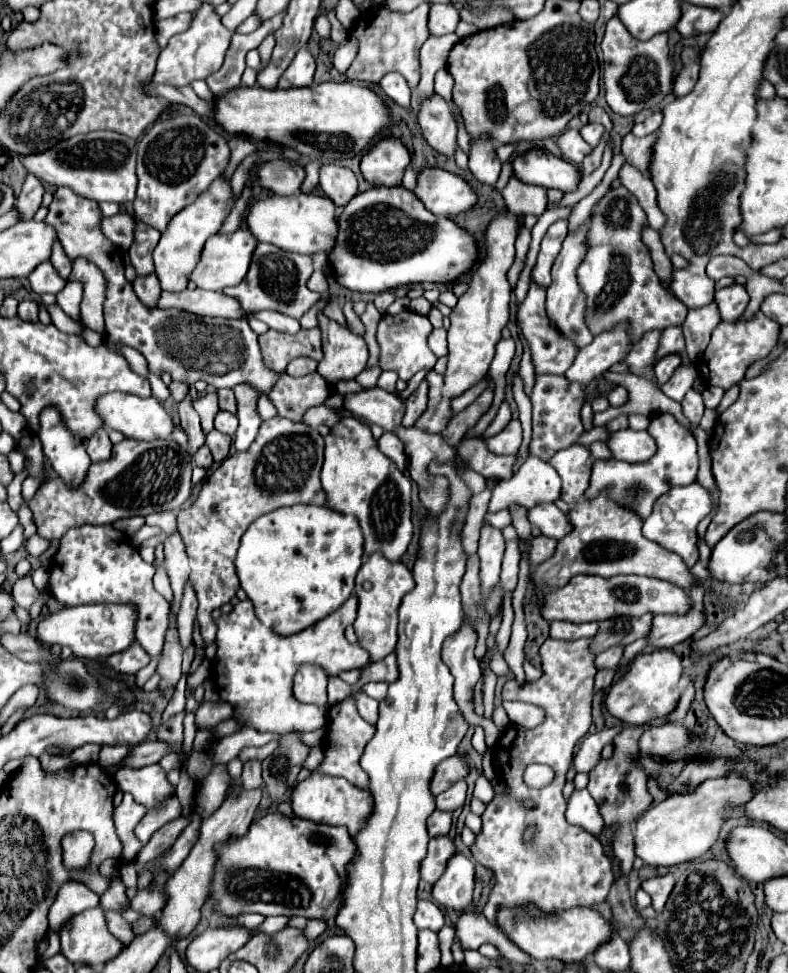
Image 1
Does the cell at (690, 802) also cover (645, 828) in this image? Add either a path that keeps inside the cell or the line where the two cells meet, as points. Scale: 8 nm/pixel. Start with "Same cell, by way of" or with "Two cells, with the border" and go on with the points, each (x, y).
Same cell, by way of (668, 815)

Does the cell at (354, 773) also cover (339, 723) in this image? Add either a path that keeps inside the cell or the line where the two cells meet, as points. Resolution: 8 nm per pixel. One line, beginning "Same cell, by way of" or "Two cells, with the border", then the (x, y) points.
Same cell, by way of (339, 749)

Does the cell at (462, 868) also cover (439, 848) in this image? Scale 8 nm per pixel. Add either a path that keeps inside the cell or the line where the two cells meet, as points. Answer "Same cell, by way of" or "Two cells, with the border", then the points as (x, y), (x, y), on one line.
Two cells, with the border (433, 884), (436, 884), (442, 878), (443, 872), (446, 870), (448, 861), (450, 861), (450, 859), (453, 858), (453, 856), (458, 851)

